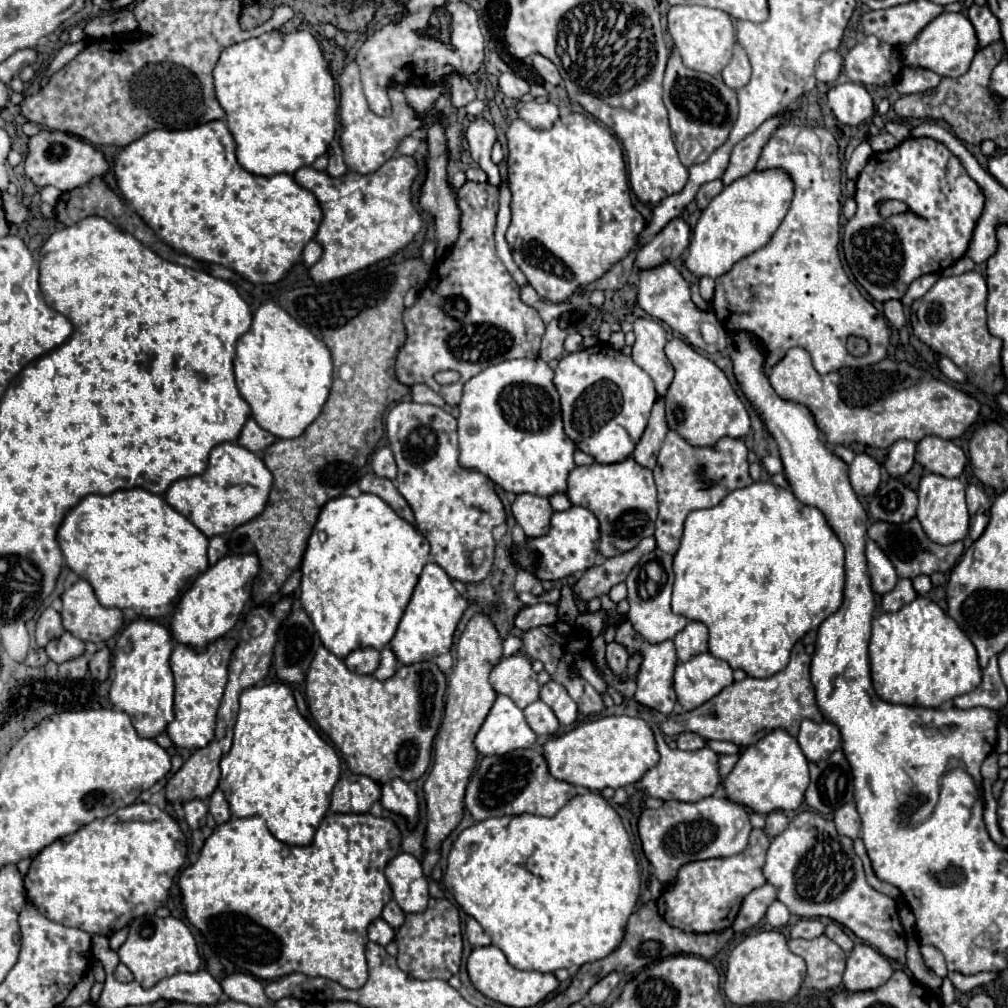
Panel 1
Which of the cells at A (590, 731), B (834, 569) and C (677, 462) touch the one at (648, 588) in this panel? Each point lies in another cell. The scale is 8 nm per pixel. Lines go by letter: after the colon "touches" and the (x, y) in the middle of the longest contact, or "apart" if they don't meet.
A: apart
B: touches (672, 591)
C: touches (664, 551)

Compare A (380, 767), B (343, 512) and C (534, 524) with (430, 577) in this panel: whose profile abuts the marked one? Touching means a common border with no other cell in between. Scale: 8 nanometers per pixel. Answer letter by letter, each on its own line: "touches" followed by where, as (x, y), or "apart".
A: touches (416, 662)
B: touches (408, 603)
C: apart

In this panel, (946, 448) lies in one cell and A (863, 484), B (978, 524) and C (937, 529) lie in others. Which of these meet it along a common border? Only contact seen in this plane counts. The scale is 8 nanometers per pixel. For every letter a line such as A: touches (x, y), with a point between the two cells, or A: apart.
A: apart
B: apart
C: touches (943, 475)

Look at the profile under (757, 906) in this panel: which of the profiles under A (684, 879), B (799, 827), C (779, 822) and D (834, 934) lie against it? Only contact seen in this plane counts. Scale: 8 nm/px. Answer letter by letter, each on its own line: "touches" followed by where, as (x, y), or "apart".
A: touches (743, 900)
B: touches (773, 887)
C: apart
D: apart

